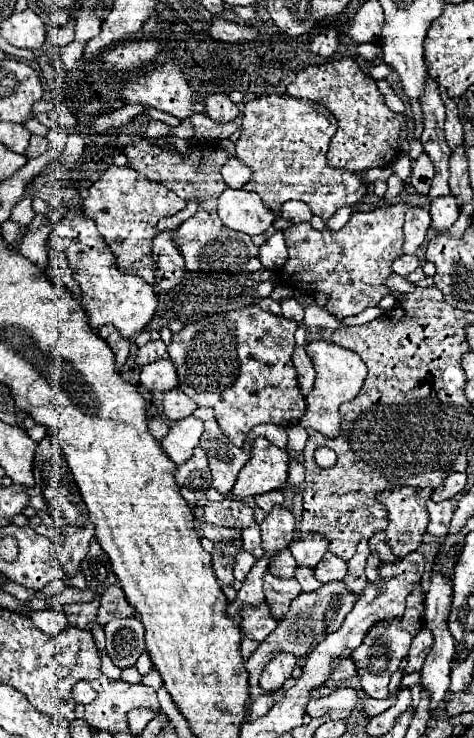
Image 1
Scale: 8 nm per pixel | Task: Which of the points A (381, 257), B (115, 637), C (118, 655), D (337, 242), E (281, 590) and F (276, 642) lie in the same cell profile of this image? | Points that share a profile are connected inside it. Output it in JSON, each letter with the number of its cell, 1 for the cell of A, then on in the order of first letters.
{"A":1,"B":2,"C":2,"D":1,"E":3,"F":4}

